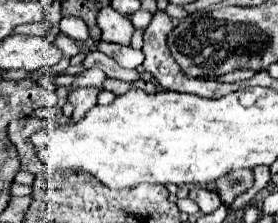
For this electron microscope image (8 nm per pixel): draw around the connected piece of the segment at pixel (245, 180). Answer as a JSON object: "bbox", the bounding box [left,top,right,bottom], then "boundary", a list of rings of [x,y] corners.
{"bbox":[216,169,252,206],"boundary":[[[240,169],[230,173],[226,178],[220,178],[216,184],[218,194],[224,202],[224,206],[230,206],[234,198],[242,192],[246,192],[252,186],[252,169]]]}

